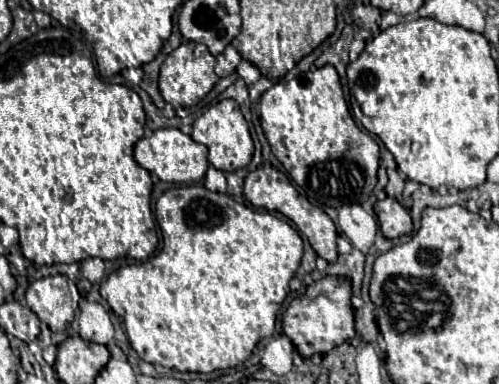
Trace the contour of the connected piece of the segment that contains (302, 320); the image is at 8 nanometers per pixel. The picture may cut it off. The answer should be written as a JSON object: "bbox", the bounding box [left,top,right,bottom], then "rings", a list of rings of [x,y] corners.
{"bbox":[282,275,354,359],"rings":[[[326,275],[314,285],[306,287],[306,291],[286,307],[282,315],[282,331],[304,359],[310,359],[312,355],[324,355],[344,341],[352,339],[354,317],[350,305],[350,281],[344,277]]]}

